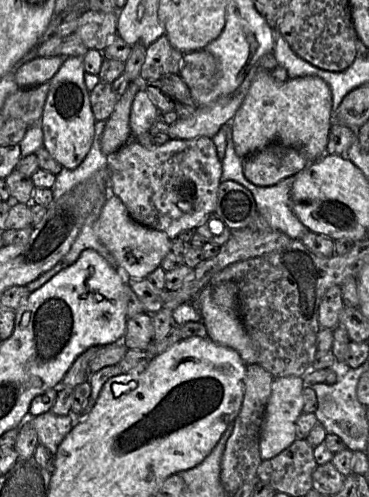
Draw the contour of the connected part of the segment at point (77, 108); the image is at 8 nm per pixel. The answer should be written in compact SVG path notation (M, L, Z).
M67 57L58 72L49 81L48 96L40 124L43 131L43 146L64 168L75 169L88 154L94 134L95 118L90 103L90 91L85 81L82 57Z

